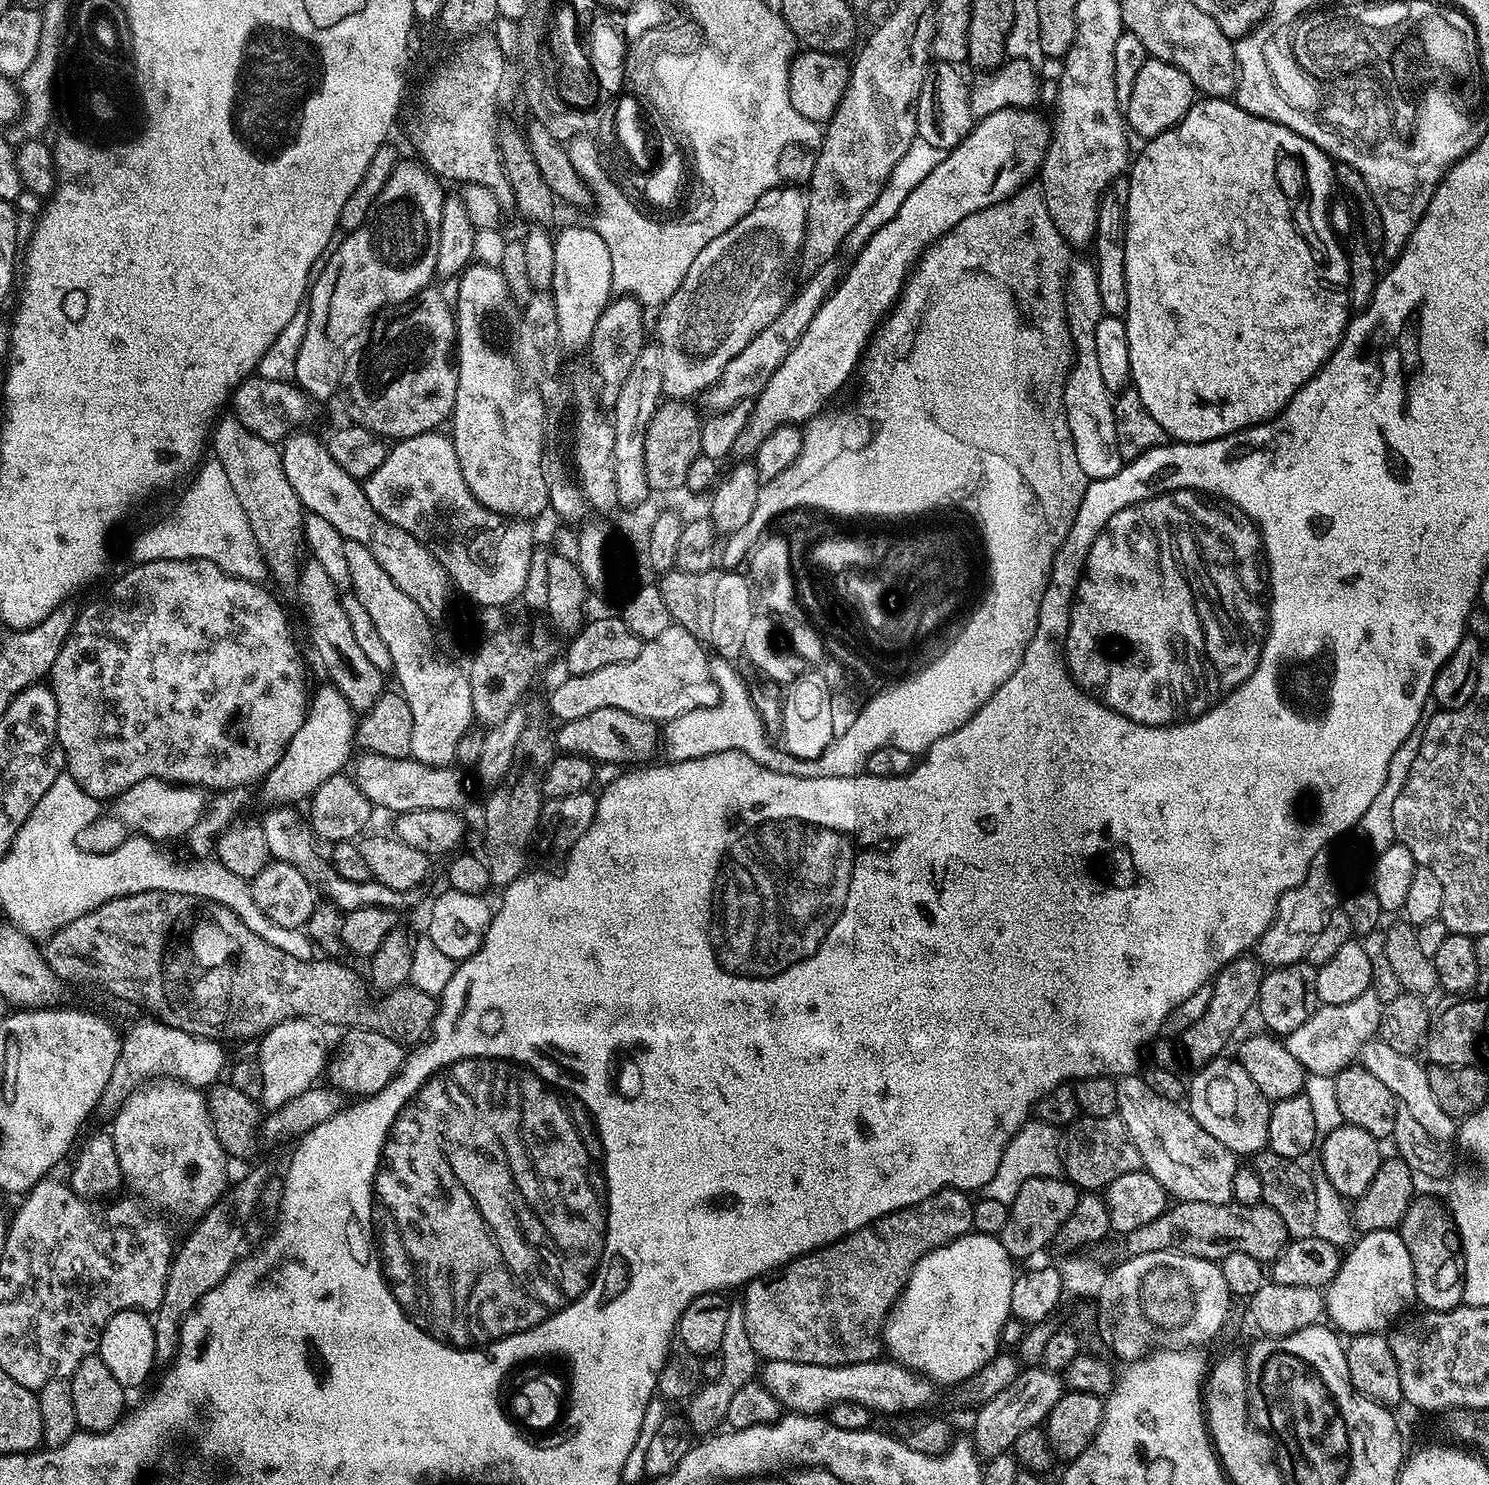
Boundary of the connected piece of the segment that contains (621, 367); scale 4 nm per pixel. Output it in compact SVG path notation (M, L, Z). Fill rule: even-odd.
M616 294L602 310L594 328L590 351L596 362L598 376L598 395L605 409L611 410L616 404L618 394L622 390L622 382L630 378L630 370L634 370L634 362L638 362L638 354L642 354L646 343L644 337L645 305L641 304L635 296L629 294Z

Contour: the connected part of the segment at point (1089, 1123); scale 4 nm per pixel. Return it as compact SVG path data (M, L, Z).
M1081 1115L1067 1125L1062 1136L1062 1172L1077 1189L1104 1190L1114 1182L1114 1178L1141 1171L1141 1168L1138 1150L1128 1137L1119 1116L1094 1118Z

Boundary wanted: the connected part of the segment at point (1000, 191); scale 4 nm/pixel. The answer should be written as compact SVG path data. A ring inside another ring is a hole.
M1003 108L988 116L979 117L973 123L968 137L947 154L941 155L944 157L909 190L908 197L901 202L896 216L890 217L865 242L864 249L857 254L856 261L849 266L844 281L833 292L831 289L827 293L826 299L816 309L808 325L804 327L804 333L790 350L790 354L786 354L778 370L770 374L770 382L766 382L766 386L751 405L748 424L742 430L742 434L738 434L738 445L755 450L776 428L784 425L800 426L811 421L817 415L815 412L819 410L820 404L826 403L828 398L851 378L852 372L854 376L876 329L893 311L920 257L941 236L954 230L954 226L958 226L962 218L1007 200L1013 192L1027 185L1031 181L1028 180L1031 176L1033 179L1039 173L1040 165L1044 163L1044 156L1048 153L1050 128L1046 120L1044 124L1043 118L1035 116L1034 113L1035 111L1022 108Z

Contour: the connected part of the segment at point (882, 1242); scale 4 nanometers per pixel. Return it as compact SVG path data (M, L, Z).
M943 1188L933 1196L922 1198L922 1202L894 1210L832 1244L815 1248L805 1256L791 1260L783 1268L749 1280L742 1288L742 1303L746 1334L750 1334L750 1346L754 1346L757 1357L765 1361L802 1362L830 1368L877 1359L882 1352L888 1315L904 1293L913 1266L926 1254L973 1231L974 1200L968 1196L971 1195L959 1188Z

